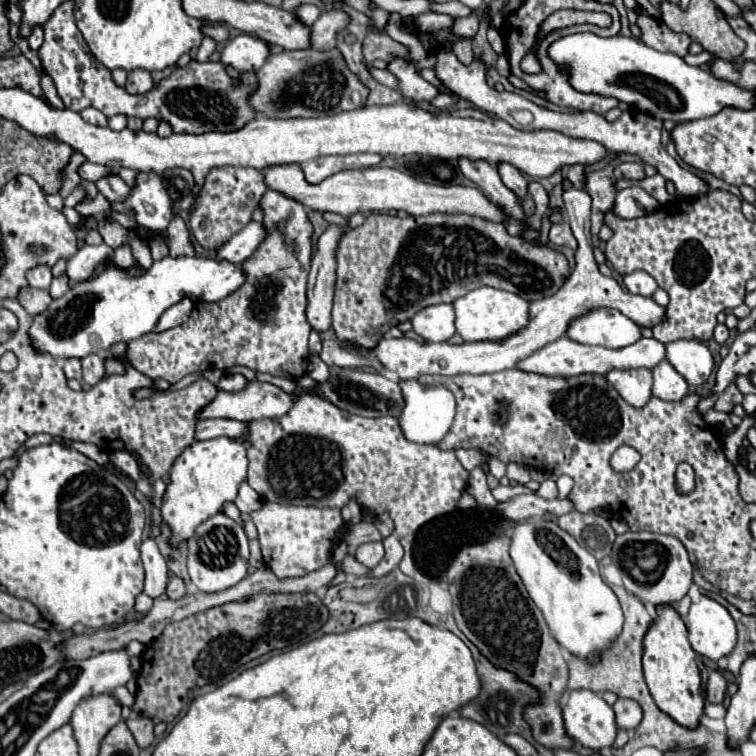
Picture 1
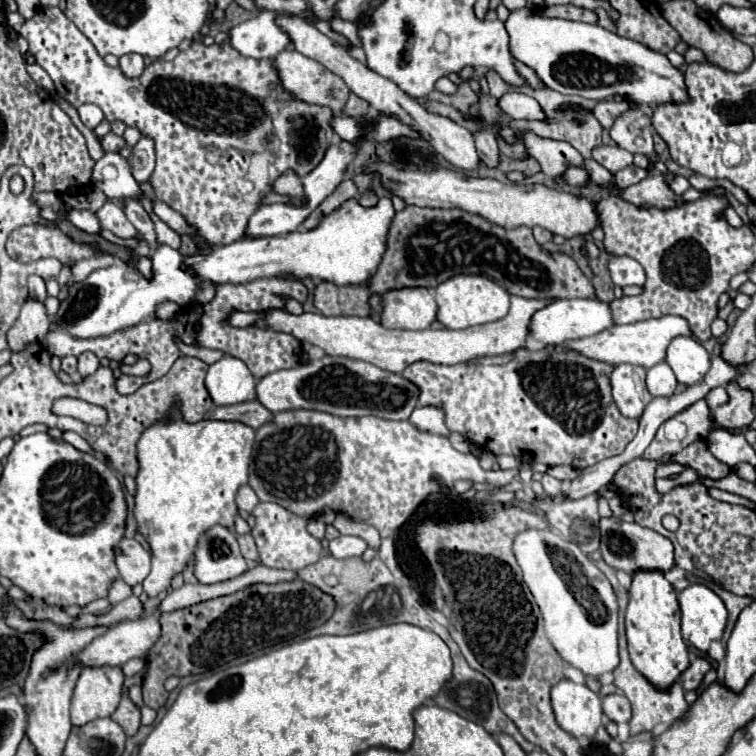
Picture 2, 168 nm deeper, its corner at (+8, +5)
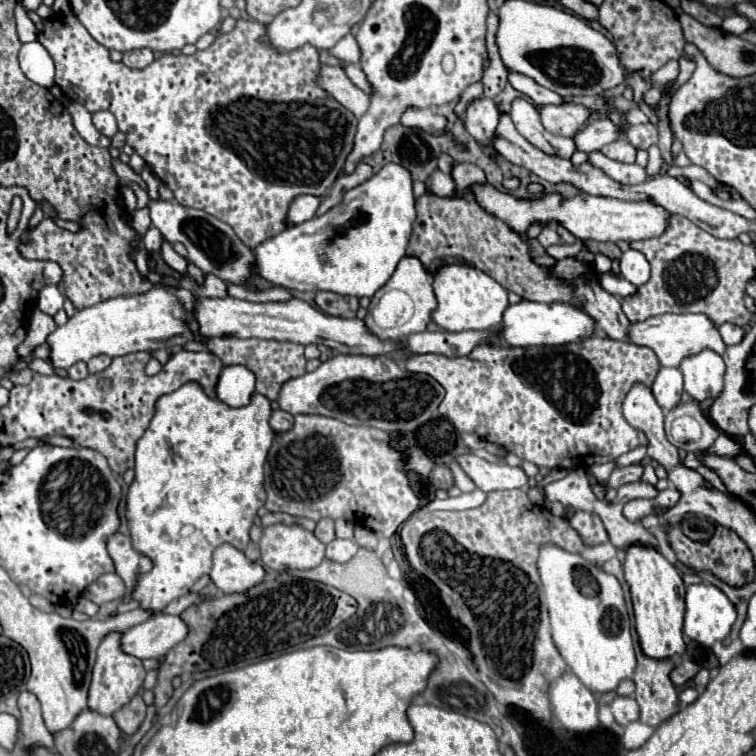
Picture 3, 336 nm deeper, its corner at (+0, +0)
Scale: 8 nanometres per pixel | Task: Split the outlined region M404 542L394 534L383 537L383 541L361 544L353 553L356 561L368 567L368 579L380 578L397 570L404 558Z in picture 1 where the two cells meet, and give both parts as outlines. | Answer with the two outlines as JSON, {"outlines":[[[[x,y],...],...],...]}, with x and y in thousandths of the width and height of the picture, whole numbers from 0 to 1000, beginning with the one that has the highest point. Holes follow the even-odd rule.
{"outlines":[[[[521,706],[517,709],[507,710],[507,720],[509,725],[508,739],[500,745],[495,751],[488,753],[487,766],[503,765],[508,761],[516,759],[519,755],[525,754],[529,741],[534,738],[534,717]]],[[[507,716],[488,717],[474,722],[467,731],[471,734],[471,742],[491,753],[508,739],[509,725]]]]}

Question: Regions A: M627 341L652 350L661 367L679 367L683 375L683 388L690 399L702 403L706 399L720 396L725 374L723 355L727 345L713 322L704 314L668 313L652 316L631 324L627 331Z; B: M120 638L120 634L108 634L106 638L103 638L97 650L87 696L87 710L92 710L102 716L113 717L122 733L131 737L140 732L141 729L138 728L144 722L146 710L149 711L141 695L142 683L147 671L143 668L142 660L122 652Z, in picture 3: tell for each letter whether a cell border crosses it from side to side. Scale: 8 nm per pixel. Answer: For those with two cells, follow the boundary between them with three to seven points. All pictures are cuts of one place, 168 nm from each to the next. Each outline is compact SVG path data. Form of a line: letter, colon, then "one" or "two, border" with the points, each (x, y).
A: two, border (722, 355), (711, 349), (701, 349), (687, 355), (680, 362), (679, 366)
B: two, border (140, 692), (126, 705), (116, 711), (113, 716)

